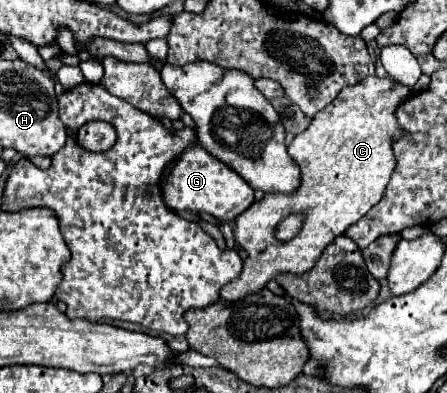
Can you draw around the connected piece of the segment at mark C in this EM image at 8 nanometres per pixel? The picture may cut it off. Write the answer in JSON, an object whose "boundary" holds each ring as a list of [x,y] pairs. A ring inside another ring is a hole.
{"boundary":[[[370,76],[356,86],[344,88],[332,100],[332,104],[328,104],[326,110],[318,112],[318,116],[312,118],[308,130],[304,130],[292,140],[292,144],[288,146],[288,154],[296,160],[300,168],[300,188],[294,194],[266,194],[262,200],[256,200],[246,212],[242,212],[234,220],[234,226],[232,226],[234,240],[242,250],[246,250],[248,258],[244,260],[244,268],[240,276],[234,282],[222,286],[220,290],[222,302],[242,300],[242,296],[262,290],[270,280],[278,276],[278,272],[294,272],[294,274],[308,272],[318,262],[318,256],[322,256],[326,246],[336,236],[342,236],[350,224],[356,224],[372,206],[380,202],[384,188],[390,180],[390,174],[396,166],[396,158],[390,144],[394,138],[402,136],[402,130],[396,124],[394,110],[398,108],[398,104],[402,104],[408,98],[408,94],[410,94],[410,88],[396,84],[388,76],[384,78]],[[290,214],[304,216],[302,228],[292,240],[282,242],[276,238],[276,230],[278,230],[278,224]]]}

